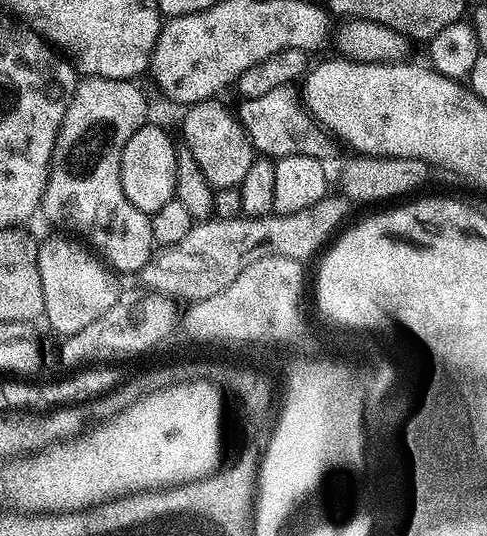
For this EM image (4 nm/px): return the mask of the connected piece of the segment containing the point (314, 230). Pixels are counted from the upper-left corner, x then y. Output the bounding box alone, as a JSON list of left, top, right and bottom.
[142,193,349,301]

